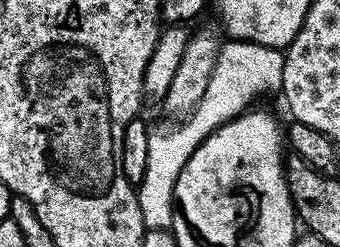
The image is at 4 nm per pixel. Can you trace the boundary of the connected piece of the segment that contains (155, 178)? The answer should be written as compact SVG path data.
M234 39L222 42L219 47L218 57L214 63L213 73L210 75L209 84L202 95L201 103L188 117L180 122L178 129L173 129L165 135L159 135L157 131L151 133L149 141L149 160L146 164L145 175L139 182L137 192L139 195L139 206L142 211L142 219L147 229L166 229L172 223L172 211L174 209L174 193L176 179L180 171L184 169L185 163L192 157L193 151L225 122L231 121L240 114L246 112L259 97L271 93L278 94L283 88L284 81L284 59L282 50L267 48L254 41L237 41Z

